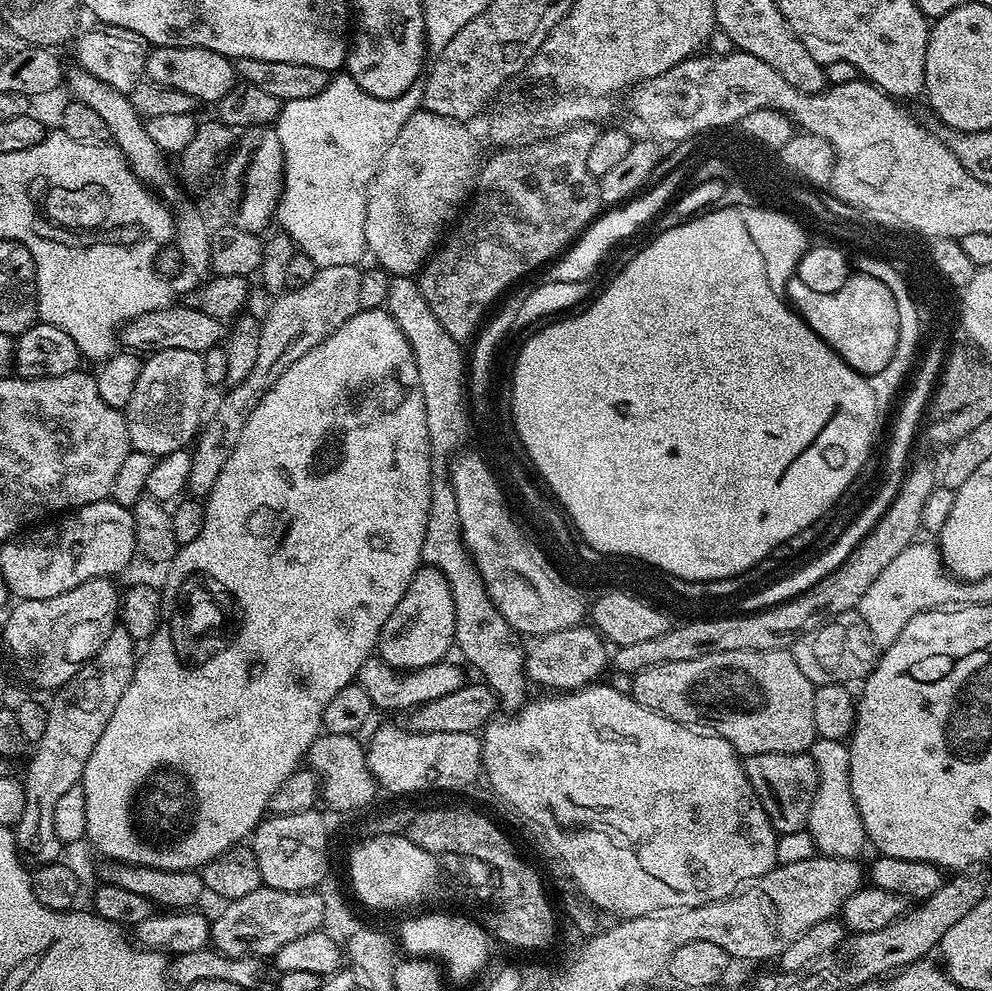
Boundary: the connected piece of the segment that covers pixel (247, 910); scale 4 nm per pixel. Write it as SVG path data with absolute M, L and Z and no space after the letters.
M261 887L246 898L227 901L224 909L211 921L211 947L226 956L272 958L286 942L317 931L323 922L323 898L316 890L291 892Z

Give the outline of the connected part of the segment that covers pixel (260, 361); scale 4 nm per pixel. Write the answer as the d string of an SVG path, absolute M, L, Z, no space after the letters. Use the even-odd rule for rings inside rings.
M354 264L346 266L326 266L314 274L314 278L301 288L289 288L277 295L276 300L262 316L260 337L258 338L258 359L254 362L254 370L246 374L246 378L238 384L231 385L228 393L220 400L220 405L212 412L212 417L203 421L191 449L192 465L187 491L193 497L207 497L209 490L218 482L218 474L222 474L222 466L226 466L226 458L234 454L234 446L242 438L242 430L246 430L246 422L250 414L254 414L254 406L262 402L262 398L282 378L282 374L302 354L306 354L318 342L322 342L334 330L338 330L354 313L361 311L358 302L358 286L361 269Z

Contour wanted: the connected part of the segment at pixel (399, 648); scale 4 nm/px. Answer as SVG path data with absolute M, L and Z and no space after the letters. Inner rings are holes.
M421 566L416 569L410 586L406 586L406 594L402 594L402 602L394 606L394 614L386 618L380 631L378 655L390 666L399 668L401 672L413 672L416 668L425 668L431 664L439 664L445 659L448 651L453 651L454 641L454 594L450 594L450 582L437 570Z

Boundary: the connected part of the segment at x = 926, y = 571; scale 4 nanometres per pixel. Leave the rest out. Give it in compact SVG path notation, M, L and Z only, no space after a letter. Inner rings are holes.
M913 542L906 546L906 550L902 550L902 554L898 554L898 558L893 558L890 566L886 566L886 570L878 574L876 581L860 599L860 617L866 622L866 626L870 626L870 634L881 649L891 646L894 638L902 634L902 626L906 626L910 618L923 612L973 603L973 585L957 580L949 573L940 560L940 550L935 543L920 543Z

